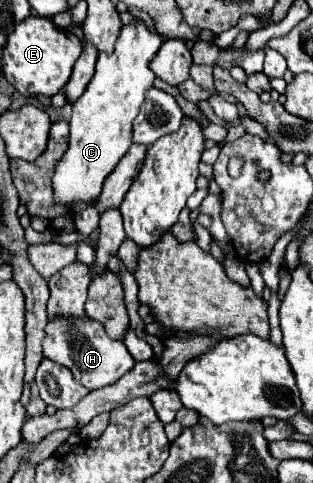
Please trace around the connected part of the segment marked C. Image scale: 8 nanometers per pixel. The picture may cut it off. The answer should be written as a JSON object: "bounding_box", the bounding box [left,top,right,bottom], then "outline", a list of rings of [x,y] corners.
{"bounding_box":[51,19,163,207],"outline":[[[137,19],[121,29],[111,55],[99,53],[89,85],[73,105],[73,115],[69,121],[69,149],[57,161],[51,177],[55,205],[71,207],[79,201],[95,203],[101,195],[105,177],[115,169],[119,159],[133,143],[131,123],[139,113],[143,93],[153,87],[155,79],[155,73],[147,65],[155,57],[161,43],[163,39],[157,33],[149,33],[145,23]]]}

